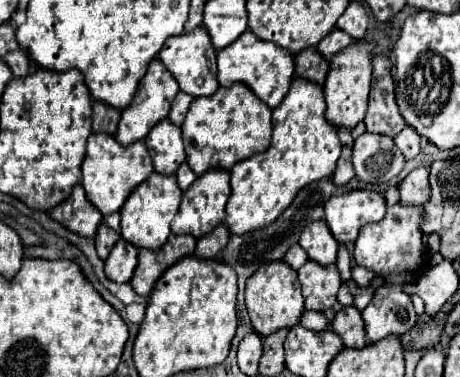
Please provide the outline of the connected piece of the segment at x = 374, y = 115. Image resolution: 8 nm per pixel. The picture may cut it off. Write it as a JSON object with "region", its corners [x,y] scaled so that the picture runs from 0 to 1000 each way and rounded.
{"region":[[[815,146],[807,156],[807,172],[811,172],[811,204],[807,204],[802,289],[789,326],[798,332],[802,353],[859,363],[880,337],[880,321],[859,273],[850,162],[837,146]]]}

